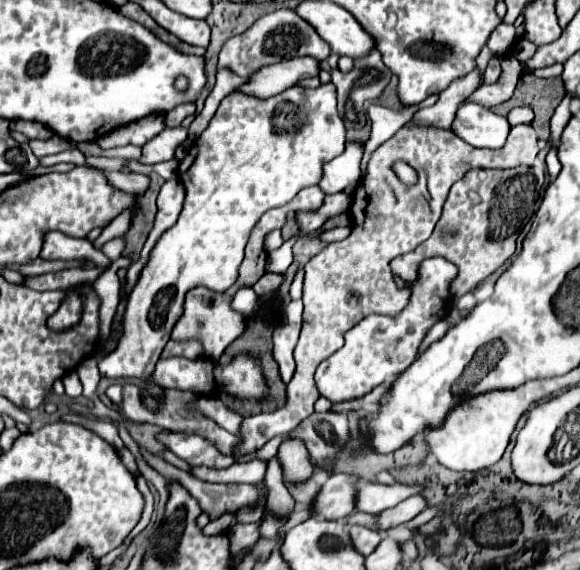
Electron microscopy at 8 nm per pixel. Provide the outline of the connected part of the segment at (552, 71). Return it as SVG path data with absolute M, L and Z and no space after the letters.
M555 63L555 65L549 65L549 67L543 67L543 69L535 69L535 71L529 71L531 75L535 75L535 77L557 77L557 75L561 75L561 69L563 65L561 63Z

